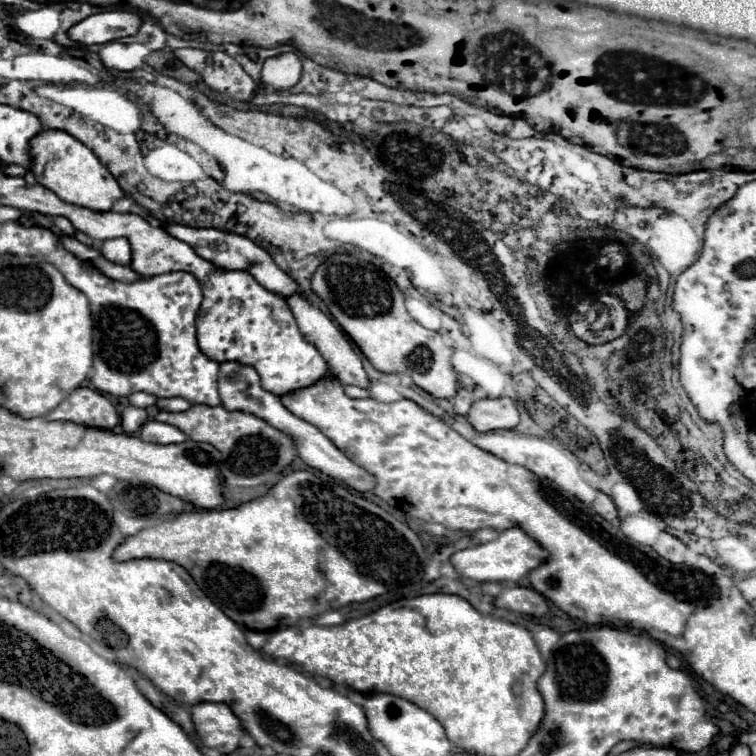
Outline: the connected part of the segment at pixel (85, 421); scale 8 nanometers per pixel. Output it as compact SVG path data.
M78 387L46 415L48 421L72 421L76 425L112 431L120 425L116 407L100 391L92 387Z

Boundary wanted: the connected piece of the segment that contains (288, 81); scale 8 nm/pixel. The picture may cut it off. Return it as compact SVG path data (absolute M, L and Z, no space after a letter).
M282 53L266 59L262 67L262 83L274 89L290 89L298 83L302 65L296 53Z

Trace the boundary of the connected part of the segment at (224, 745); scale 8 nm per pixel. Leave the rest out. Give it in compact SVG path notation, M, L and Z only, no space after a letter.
M196 703L192 705L192 723L196 737L204 747L214 747L220 753L232 753L244 733L240 719L232 715L226 703Z

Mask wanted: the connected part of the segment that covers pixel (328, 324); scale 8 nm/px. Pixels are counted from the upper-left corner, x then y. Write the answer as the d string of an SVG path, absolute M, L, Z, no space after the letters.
M290 295L290 297L286 297L286 303L288 303L288 307L292 307L292 315L294 315L294 319L296 319L296 323L298 323L298 327L300 327L302 335L320 351L320 355L322 355L324 361L328 363L330 375L336 377L338 381L342 381L344 385L358 385L358 387L366 387L366 389L368 389L368 387L370 387L370 381L368 381L368 377L366 377L366 373L364 373L362 361L360 361L360 357L354 353L350 341L348 341L348 339L342 335L342 331L334 325L334 321L332 321L328 315L324 315L316 305L312 305L312 303L308 303L306 299L302 299L300 295Z

